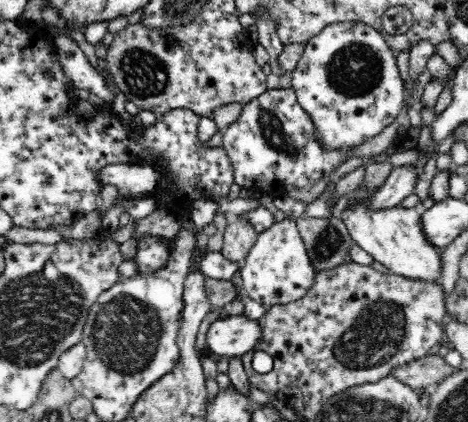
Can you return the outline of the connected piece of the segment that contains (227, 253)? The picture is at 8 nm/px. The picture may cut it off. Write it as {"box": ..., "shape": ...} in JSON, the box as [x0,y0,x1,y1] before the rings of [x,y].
{"box":[221,214,258,262],"shape":[[[243,214],[229,217],[224,229],[224,247],[221,254],[226,260],[244,262],[256,243],[258,234]]]}

